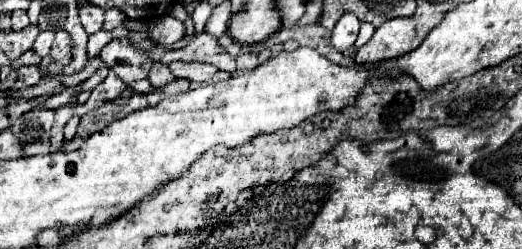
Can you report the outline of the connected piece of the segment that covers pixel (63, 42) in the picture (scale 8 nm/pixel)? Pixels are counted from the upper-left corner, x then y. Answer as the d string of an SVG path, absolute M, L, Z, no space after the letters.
M56 31L56 39L50 51L50 57L54 59L54 63L58 65L66 65L72 59L72 43L70 43L70 35L66 31Z

